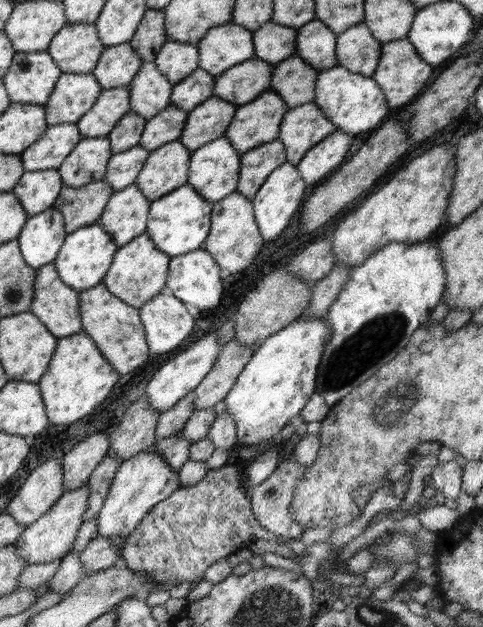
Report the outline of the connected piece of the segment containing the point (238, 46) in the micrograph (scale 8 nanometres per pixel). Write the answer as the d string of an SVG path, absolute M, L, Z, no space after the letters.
M231 21L211 28L196 45L200 69L219 76L255 55L253 31Z

